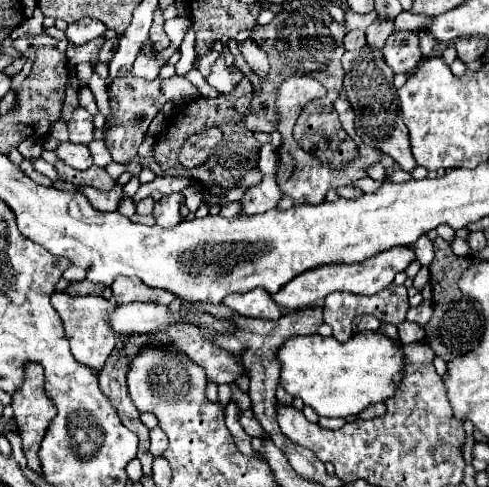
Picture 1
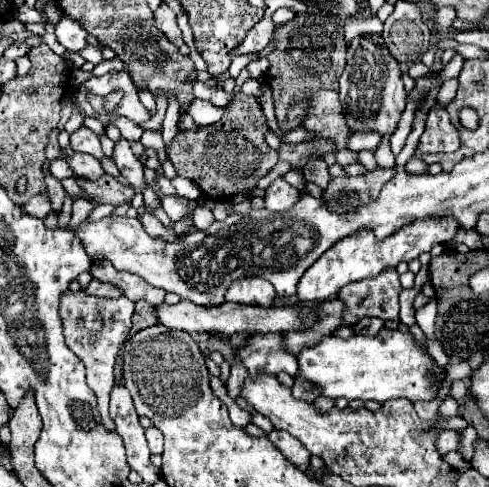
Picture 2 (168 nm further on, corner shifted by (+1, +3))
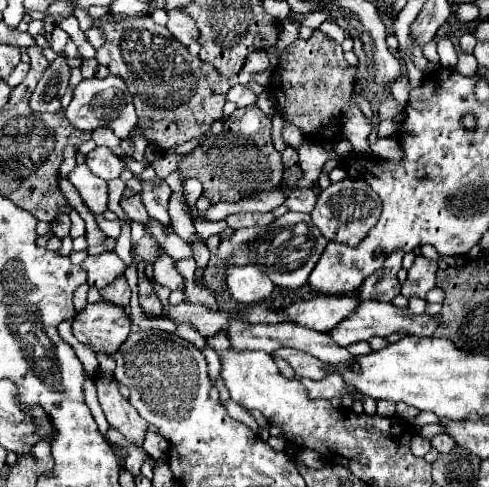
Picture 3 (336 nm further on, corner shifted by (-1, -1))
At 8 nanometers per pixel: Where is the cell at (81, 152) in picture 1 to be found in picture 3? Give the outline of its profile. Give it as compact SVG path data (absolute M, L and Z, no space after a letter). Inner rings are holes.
M79 164L69 174L69 180L93 214L101 216L107 210L107 182L101 182L85 164Z

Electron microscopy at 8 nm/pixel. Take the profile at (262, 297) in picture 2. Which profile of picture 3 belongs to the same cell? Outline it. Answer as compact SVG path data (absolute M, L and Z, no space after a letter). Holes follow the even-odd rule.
M229 266L227 268L227 286L231 296L239 304L257 304L265 302L273 292L273 282L257 266Z

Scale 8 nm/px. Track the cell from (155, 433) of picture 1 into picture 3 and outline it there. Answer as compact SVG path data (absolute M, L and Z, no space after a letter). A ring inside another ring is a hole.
M147 432L143 440L143 450L153 458L165 458L169 454L169 442L165 442L165 438L161 438L161 434L157 432Z

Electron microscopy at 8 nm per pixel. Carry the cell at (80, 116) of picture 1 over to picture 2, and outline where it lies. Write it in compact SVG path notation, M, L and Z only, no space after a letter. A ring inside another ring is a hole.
M81 126L77 132L71 134L71 148L75 152L87 152L87 154L91 154L95 158L103 156L99 138L89 128L85 128L85 126Z

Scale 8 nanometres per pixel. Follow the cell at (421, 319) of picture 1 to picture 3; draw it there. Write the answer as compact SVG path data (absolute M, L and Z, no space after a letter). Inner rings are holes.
M423 254L415 258L415 264L407 272L407 280L401 287L401 294L405 298L419 296L425 298L425 294L436 286L437 260L429 260Z

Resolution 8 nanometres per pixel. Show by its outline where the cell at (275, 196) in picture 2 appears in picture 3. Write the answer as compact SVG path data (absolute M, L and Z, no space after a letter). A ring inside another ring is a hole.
M293 190L287 200L285 206L289 206L293 212L311 212L315 208L317 202L317 192L315 190Z

